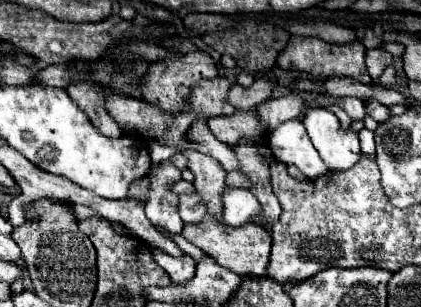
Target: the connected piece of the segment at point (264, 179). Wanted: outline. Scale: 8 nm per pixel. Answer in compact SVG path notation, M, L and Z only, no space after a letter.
M238 144L234 154L238 156L240 172L252 182L252 186L248 190L254 192L256 200L264 208L262 218L268 224L272 224L274 220L278 220L282 208L280 208L278 198L274 196L274 190L272 190L272 184L270 184L270 166L268 166L268 162L264 162L264 158L260 156L256 144Z

